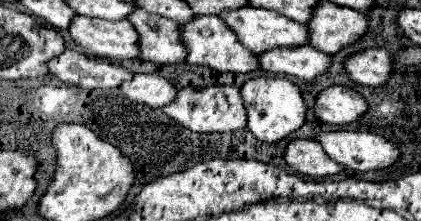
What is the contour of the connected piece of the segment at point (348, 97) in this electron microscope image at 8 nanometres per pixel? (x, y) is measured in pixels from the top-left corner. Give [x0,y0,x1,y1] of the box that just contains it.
[316,85,368,125]

